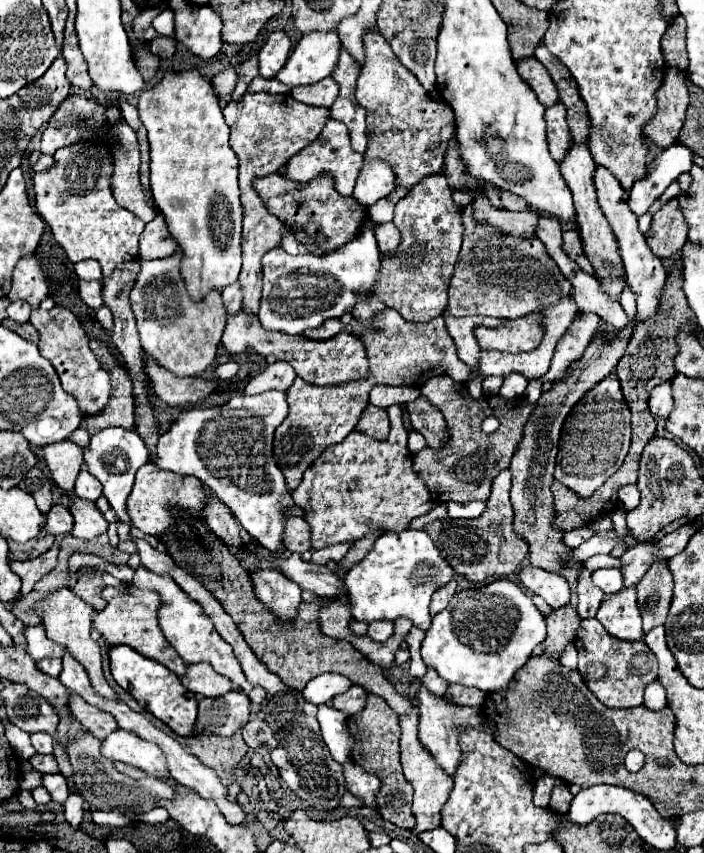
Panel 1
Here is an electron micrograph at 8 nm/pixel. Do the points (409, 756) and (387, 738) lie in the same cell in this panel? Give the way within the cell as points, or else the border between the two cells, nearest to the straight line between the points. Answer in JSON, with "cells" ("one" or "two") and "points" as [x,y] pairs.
{"cells":"two","points":[[400,716],[400,762],[406,780],[413,786],[412,810],[415,816],[415,826],[412,831]]}

